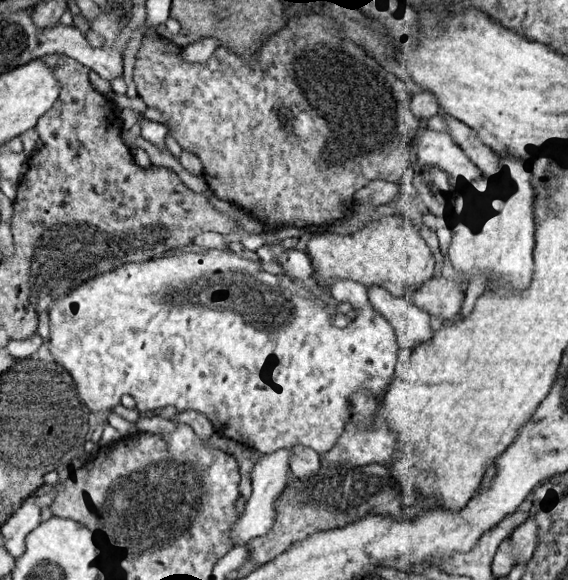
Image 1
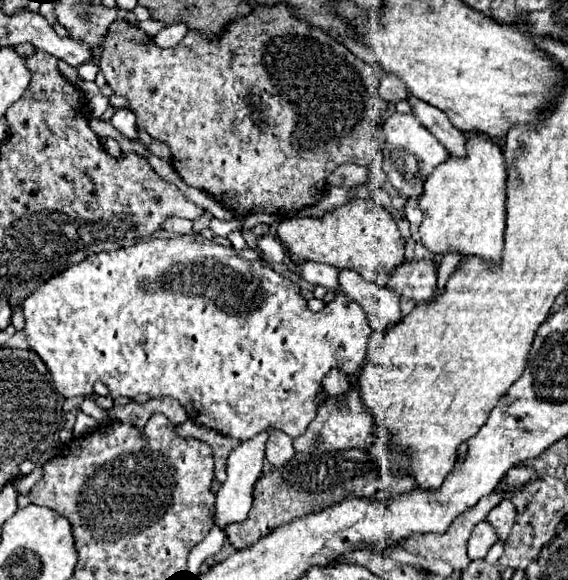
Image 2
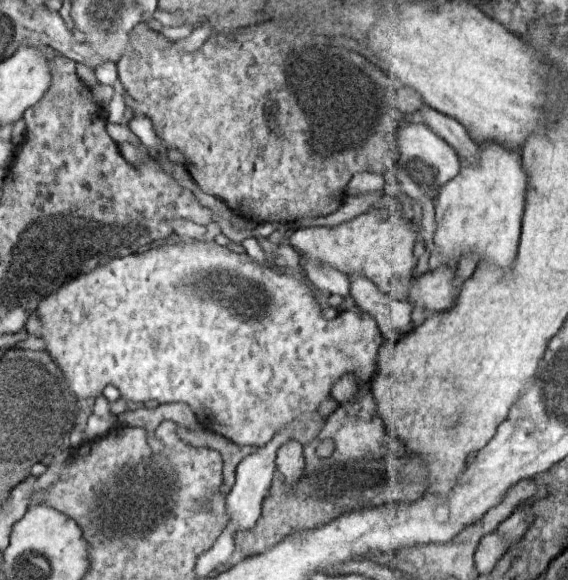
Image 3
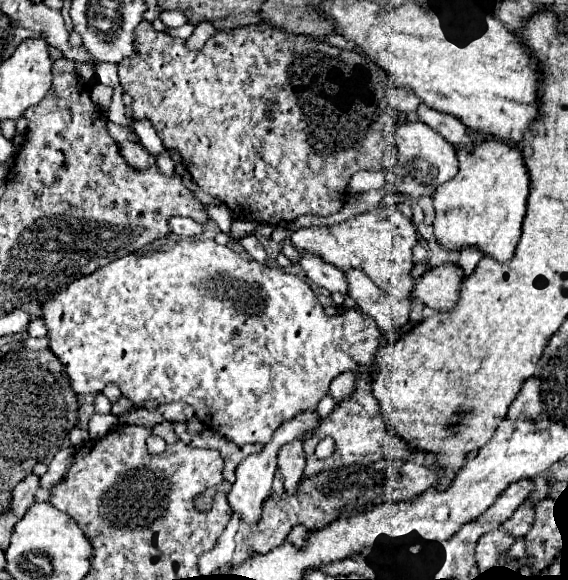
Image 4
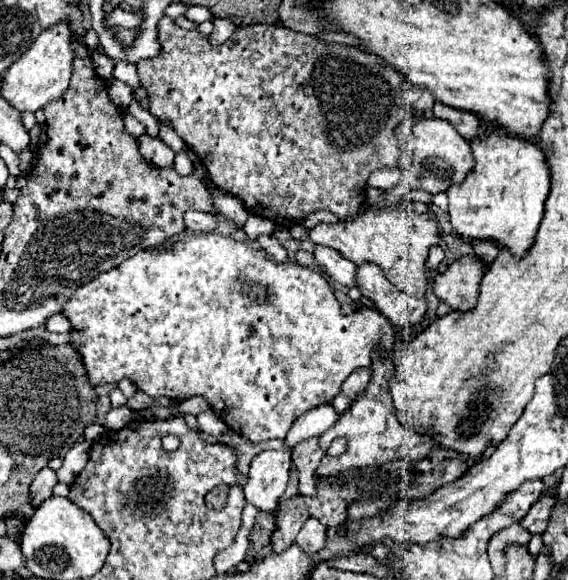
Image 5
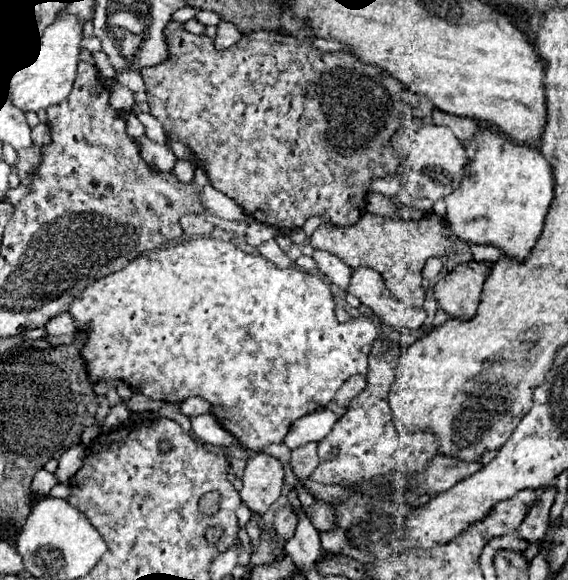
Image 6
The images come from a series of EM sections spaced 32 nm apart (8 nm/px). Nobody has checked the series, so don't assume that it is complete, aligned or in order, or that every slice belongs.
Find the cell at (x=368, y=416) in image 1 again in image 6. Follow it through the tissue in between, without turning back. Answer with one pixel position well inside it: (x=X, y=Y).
(x=350, y=389)

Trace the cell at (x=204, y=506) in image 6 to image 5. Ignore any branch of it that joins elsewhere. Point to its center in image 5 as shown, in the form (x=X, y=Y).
(x=215, y=500)

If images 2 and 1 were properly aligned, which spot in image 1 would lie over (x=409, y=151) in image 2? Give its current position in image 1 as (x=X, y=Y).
(x=439, y=167)

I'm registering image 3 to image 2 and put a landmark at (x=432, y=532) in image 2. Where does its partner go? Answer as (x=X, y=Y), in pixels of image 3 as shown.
(x=439, y=544)

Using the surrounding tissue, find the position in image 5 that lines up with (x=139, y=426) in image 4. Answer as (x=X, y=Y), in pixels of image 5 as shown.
(x=153, y=422)

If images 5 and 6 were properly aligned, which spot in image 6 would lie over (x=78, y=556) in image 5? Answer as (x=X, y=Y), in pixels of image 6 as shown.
(x=71, y=559)

